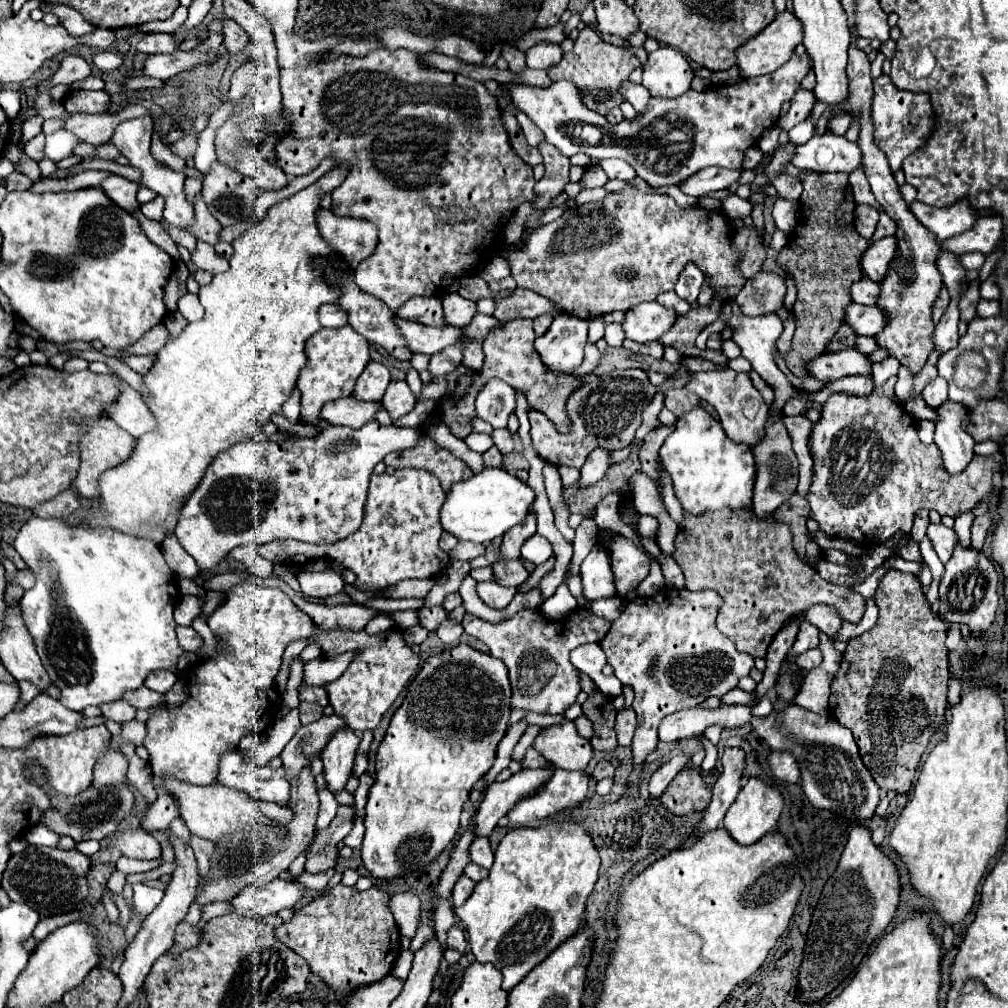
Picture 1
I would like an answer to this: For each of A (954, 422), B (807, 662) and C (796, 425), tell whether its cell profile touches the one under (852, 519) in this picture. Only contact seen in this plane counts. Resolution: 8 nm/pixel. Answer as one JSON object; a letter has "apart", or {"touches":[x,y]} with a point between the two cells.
{"A":{"touches":[943,464]},"B":"apart","C":{"touches":[811,459]}}

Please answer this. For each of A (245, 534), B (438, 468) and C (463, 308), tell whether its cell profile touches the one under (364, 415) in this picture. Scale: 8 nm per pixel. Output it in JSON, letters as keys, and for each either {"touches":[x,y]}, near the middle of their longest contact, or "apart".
{"A":{"touches":[351,426]},"B":"apart","C":"apart"}

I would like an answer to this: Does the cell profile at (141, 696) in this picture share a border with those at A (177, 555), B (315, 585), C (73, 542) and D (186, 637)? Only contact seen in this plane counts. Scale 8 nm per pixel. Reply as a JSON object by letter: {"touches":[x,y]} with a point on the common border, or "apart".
{"A":"apart","B":"apart","C":{"touches":[131,689]},"D":"apart"}

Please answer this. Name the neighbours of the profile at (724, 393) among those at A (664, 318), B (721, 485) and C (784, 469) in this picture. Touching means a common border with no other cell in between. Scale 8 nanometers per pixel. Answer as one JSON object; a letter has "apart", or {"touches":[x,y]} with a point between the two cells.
{"A":"apart","B":{"touches":[733,437]},"C":{"touches":[763,436]}}

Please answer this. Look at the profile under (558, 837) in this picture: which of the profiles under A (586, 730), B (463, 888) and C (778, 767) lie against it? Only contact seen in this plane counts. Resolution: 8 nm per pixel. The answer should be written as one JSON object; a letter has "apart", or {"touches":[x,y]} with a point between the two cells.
{"A":"apart","B":{"touches":[467,898]},"C":"apart"}

